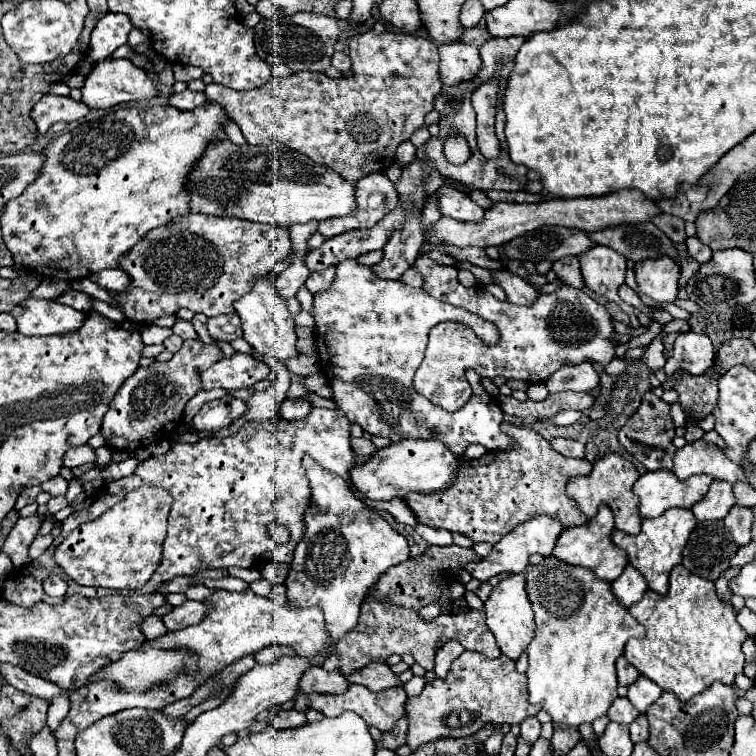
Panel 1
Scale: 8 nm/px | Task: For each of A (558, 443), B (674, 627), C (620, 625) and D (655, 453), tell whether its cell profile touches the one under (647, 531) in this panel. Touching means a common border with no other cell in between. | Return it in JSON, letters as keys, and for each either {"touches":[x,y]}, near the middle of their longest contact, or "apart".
{"A":"apart","B":{"touches":[668,582]},"C":"apart","D":"apart"}

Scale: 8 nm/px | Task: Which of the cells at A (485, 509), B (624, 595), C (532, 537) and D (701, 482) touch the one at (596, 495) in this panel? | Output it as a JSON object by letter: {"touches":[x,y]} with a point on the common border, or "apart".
{"A":{"touches":[574,498]},"B":"apart","C":"apart","D":{"touches":[638,497]}}

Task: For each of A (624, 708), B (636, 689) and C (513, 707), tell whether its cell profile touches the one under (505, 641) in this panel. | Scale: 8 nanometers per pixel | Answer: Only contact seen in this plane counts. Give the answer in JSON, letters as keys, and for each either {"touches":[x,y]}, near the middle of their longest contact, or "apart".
{"A":"apart","B":"apart","C":{"touches":[507,657]}}

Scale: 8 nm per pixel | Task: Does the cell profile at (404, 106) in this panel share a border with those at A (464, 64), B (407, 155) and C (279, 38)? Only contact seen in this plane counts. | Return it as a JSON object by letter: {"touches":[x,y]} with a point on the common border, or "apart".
{"A":{"touches":[438,64]},"B":{"touches":[397,147]},"C":{"touches":[308,70]}}

